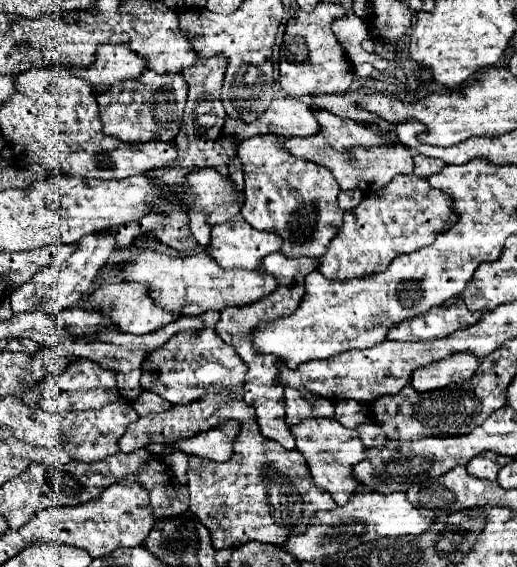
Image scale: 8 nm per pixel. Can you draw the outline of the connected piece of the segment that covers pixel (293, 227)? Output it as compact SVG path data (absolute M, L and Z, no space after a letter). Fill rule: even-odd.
M257 135L239 143L237 155L243 161L245 173L245 203L243 219L261 231L277 233L283 239L281 253L285 257L321 257L329 243L341 231L343 209L337 205L339 185L331 171L291 155L281 155L273 161L273 153L287 153L271 135Z

